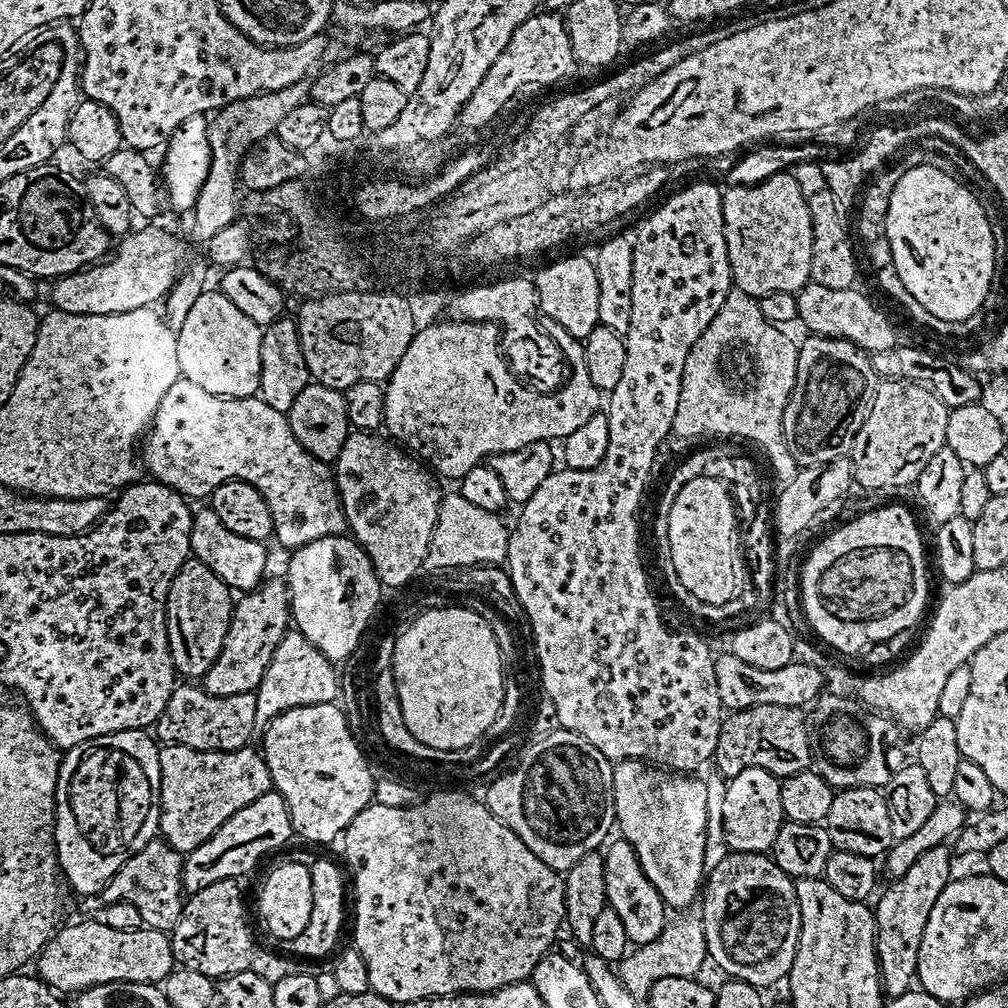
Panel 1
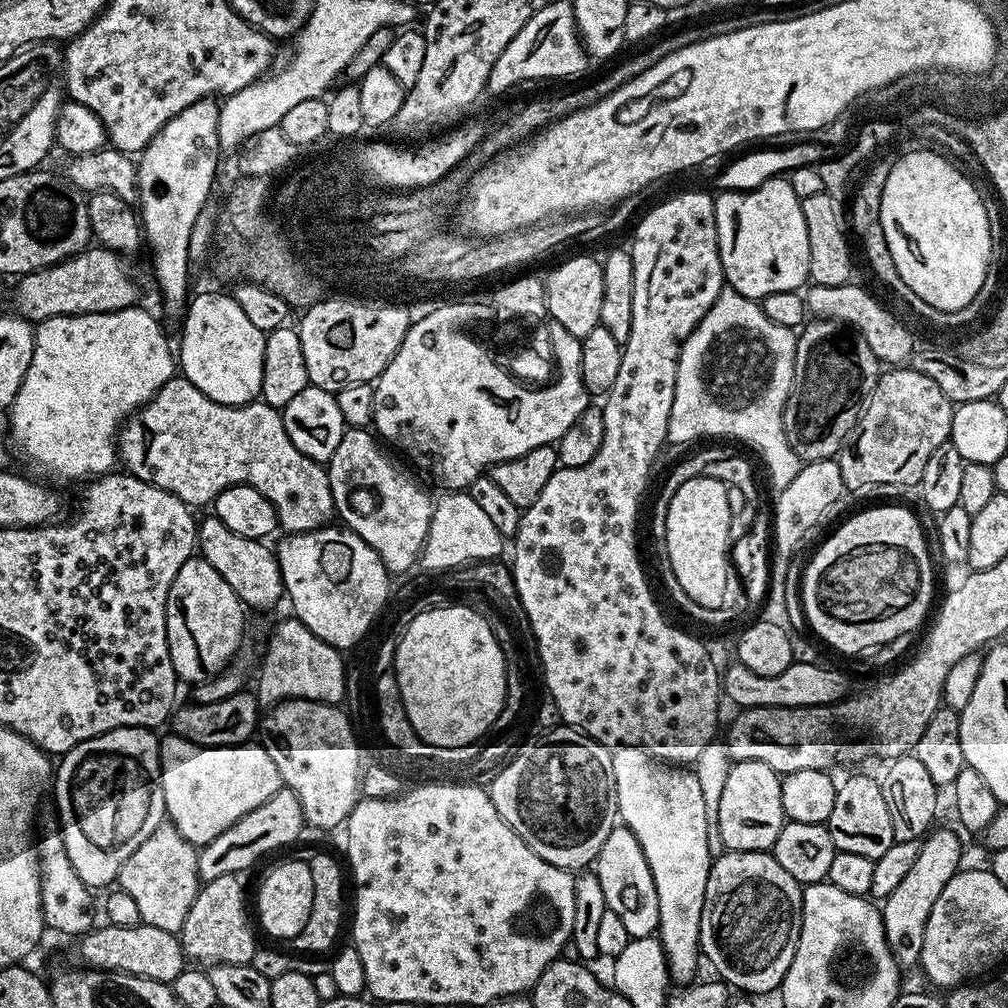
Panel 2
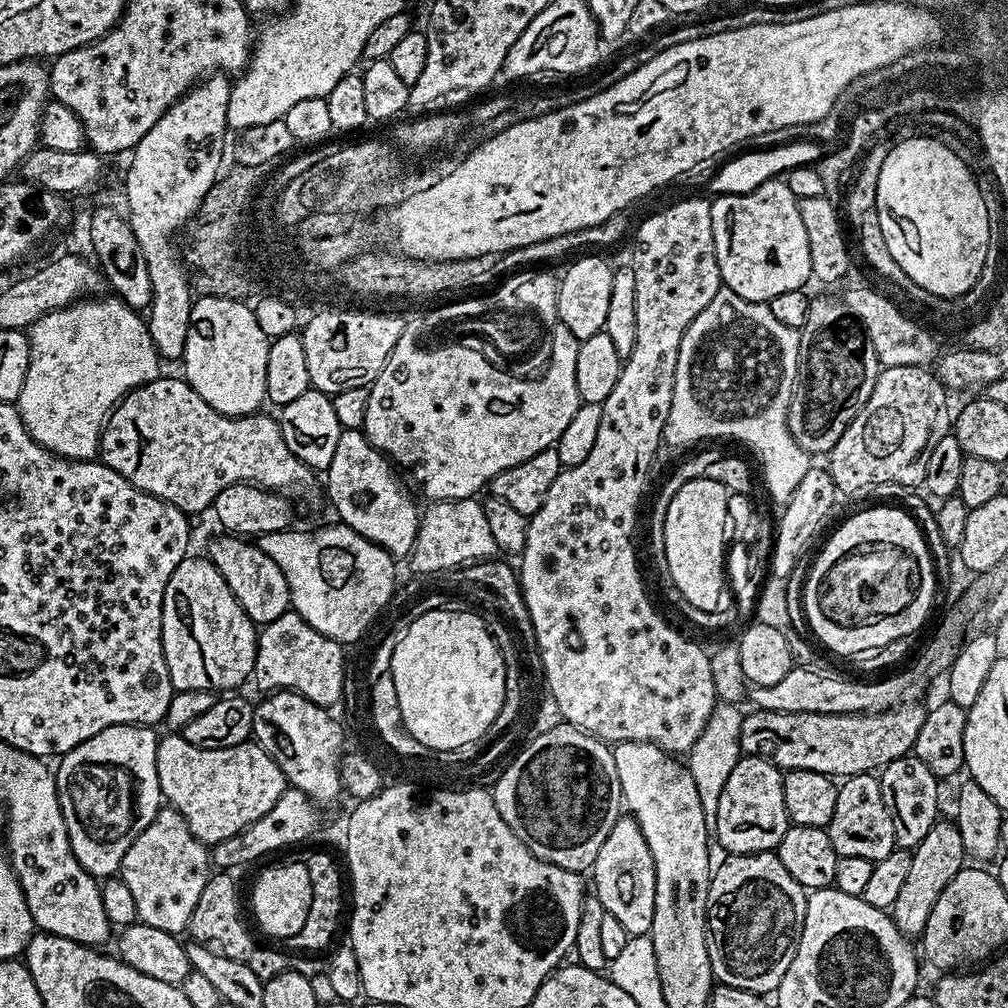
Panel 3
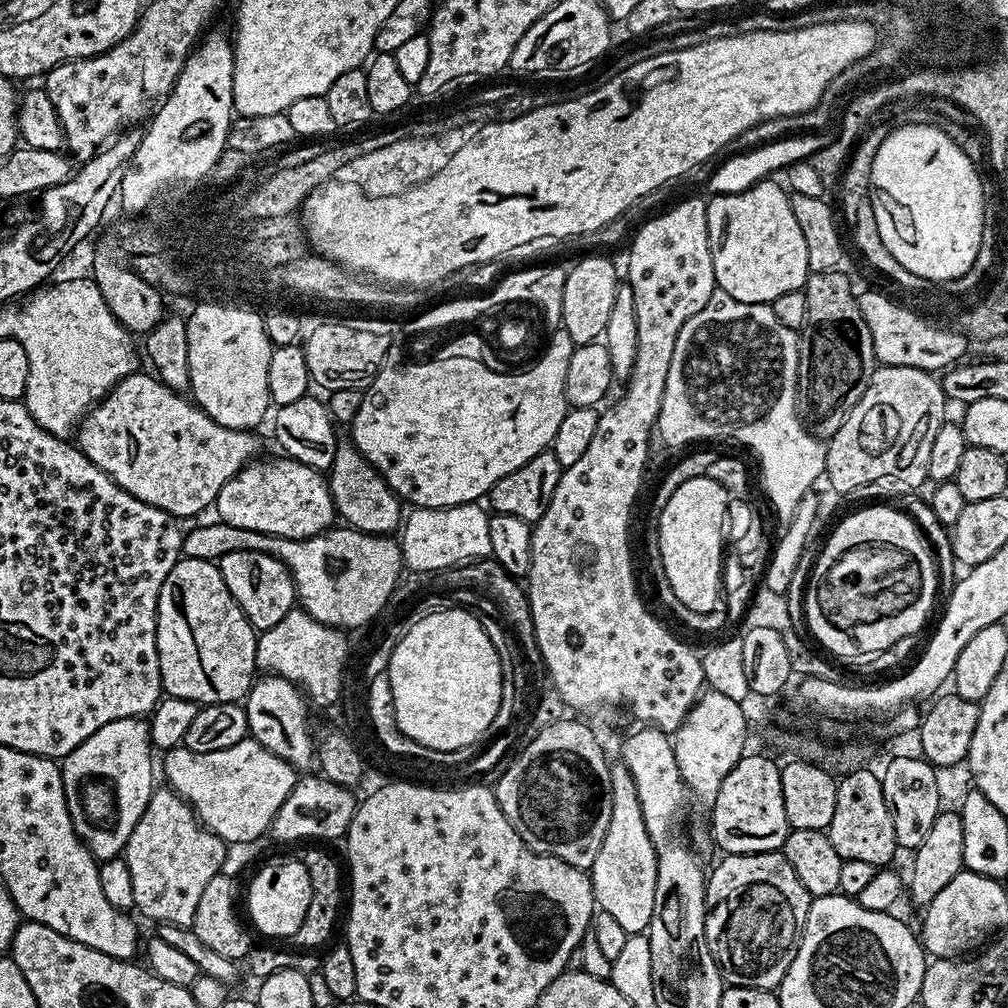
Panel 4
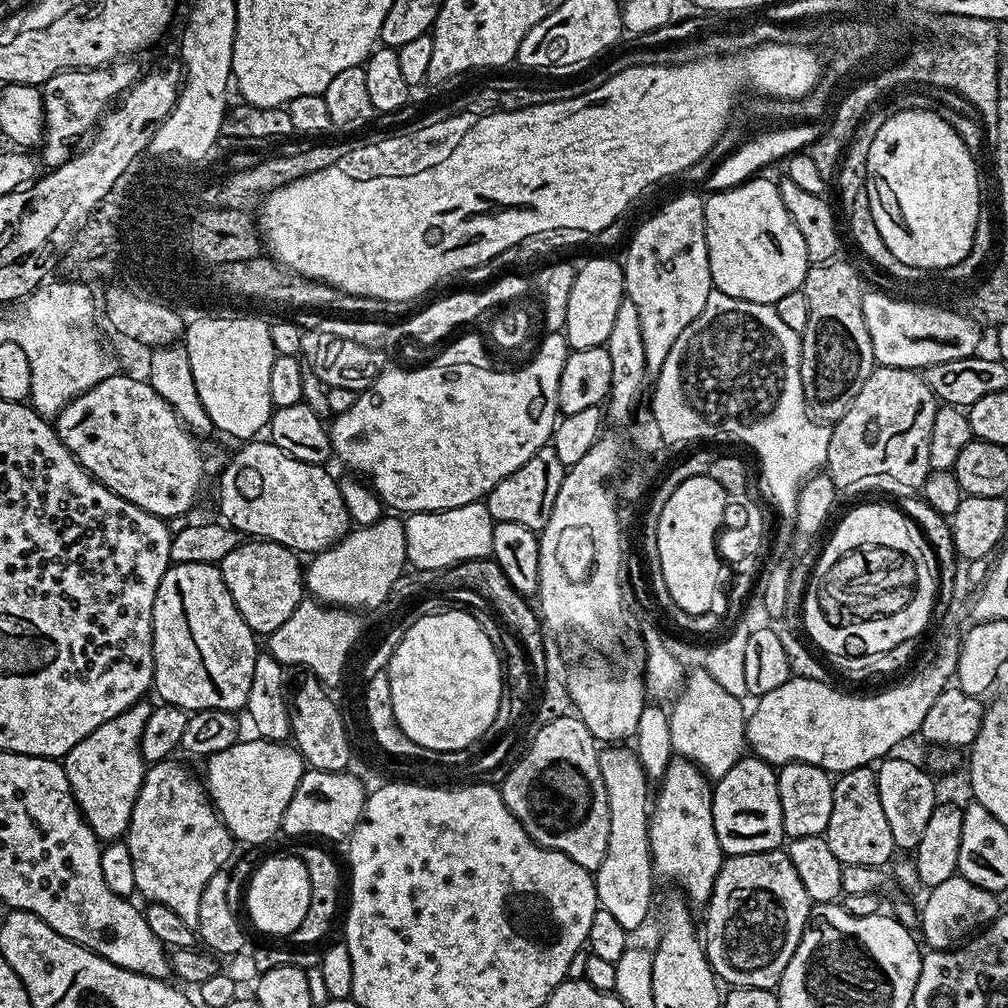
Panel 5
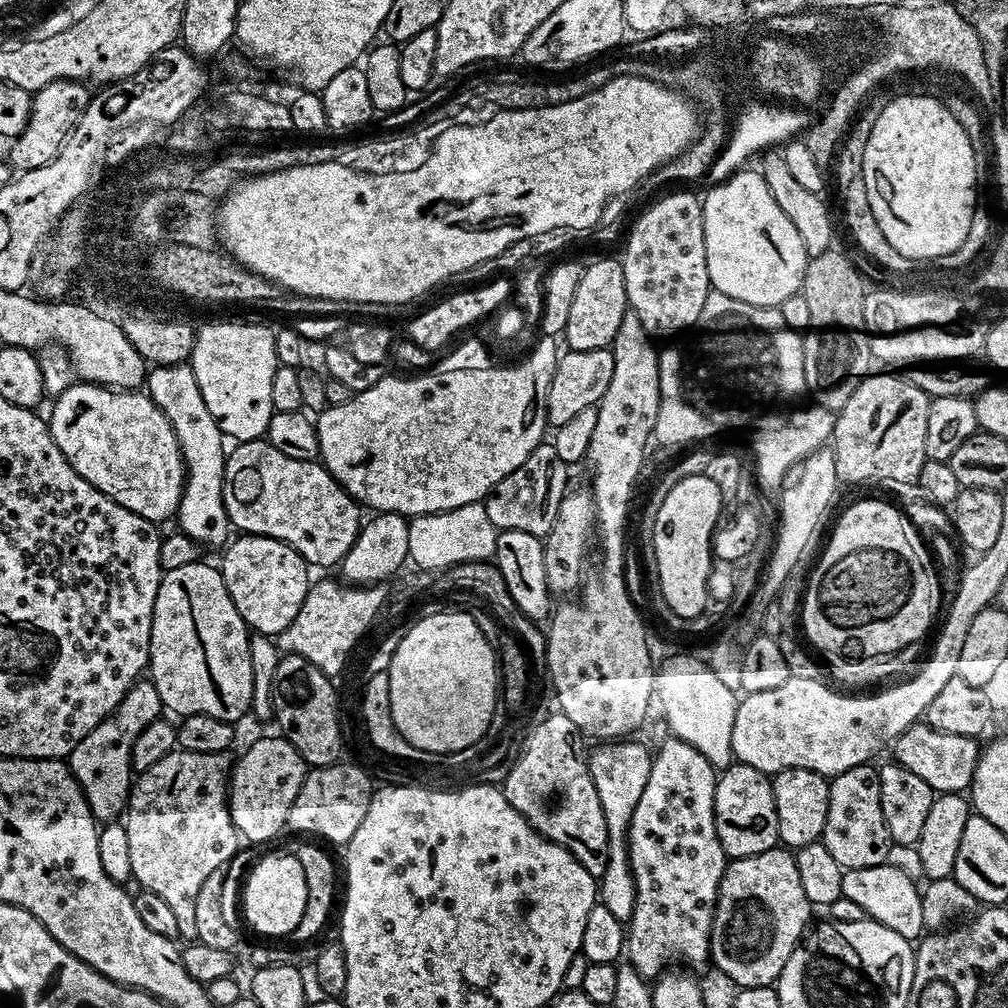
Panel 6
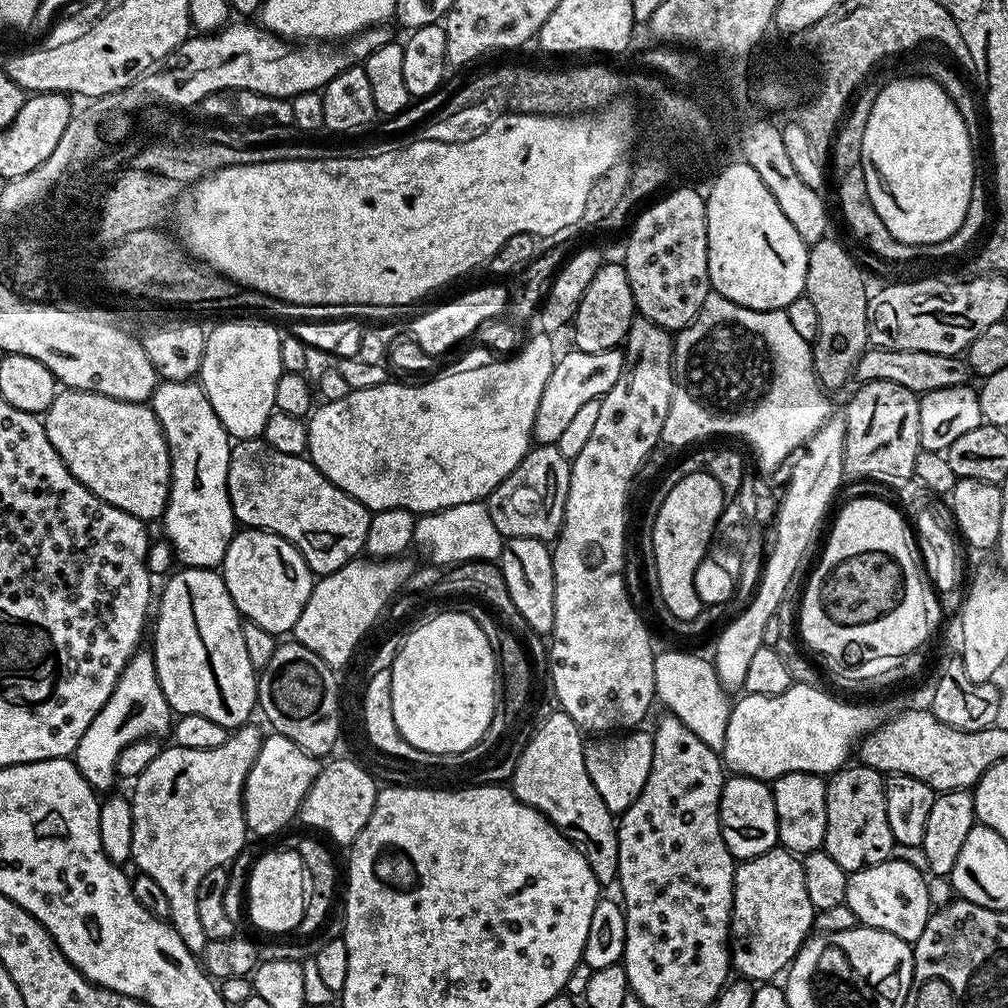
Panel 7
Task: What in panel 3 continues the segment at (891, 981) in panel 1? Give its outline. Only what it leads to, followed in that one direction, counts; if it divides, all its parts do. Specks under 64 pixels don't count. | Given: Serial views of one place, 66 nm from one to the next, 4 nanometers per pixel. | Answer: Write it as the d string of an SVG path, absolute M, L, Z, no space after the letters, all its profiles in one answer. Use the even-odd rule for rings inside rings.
M937 819L934 826L926 833L926 838L918 842L916 848L911 849L910 875L898 893L894 906L890 909L892 921L898 926L903 936L909 938L923 937L926 922L930 918L930 910L934 910L934 902L946 890L949 882L957 876L966 864L966 853L962 846L962 834L958 826L951 819Z

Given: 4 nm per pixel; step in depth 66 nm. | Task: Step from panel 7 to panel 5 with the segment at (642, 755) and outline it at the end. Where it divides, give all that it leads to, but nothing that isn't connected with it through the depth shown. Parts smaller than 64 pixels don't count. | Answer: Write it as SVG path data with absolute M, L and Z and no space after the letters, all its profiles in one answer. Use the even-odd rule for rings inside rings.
M608 746L600 752L600 769L602 770L602 782L606 786L606 802L610 806L610 838L608 839L608 849L606 858L602 866L594 874L596 882L596 898L599 907L610 910L614 914L614 919L618 921L618 926L622 926L624 931L632 934L635 928L640 928L644 924L644 919L648 916L648 911L652 908L652 880L654 873L652 870L652 855L648 849L648 817L650 815L650 784L649 776L644 773L642 762L638 759L635 751L628 746Z

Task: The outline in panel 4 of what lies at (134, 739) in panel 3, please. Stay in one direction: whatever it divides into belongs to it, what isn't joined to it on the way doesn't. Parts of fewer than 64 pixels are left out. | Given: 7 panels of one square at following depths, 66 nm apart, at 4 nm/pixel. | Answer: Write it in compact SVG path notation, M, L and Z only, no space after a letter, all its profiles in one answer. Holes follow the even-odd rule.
M131 716L106 722L106 726L90 734L86 742L63 757L60 773L64 779L64 793L72 825L97 861L117 859L123 853L130 834L134 834L134 826L138 826L138 818L142 818L142 810L146 810L146 802L150 802L154 791L152 755L154 749L148 733L148 720Z

